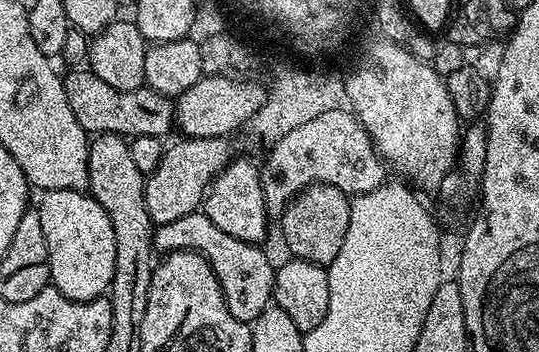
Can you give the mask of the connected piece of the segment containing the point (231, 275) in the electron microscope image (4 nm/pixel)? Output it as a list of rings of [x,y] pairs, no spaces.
[[[204,213],[180,216],[180,220],[158,226],[154,231],[154,249],[158,252],[195,250],[201,254],[220,284],[222,295],[228,304],[228,312],[232,312],[236,320],[253,324],[256,316],[260,316],[260,312],[264,312],[264,308],[271,305],[274,297],[275,263],[270,263],[270,258],[262,251],[261,245],[228,236],[228,232],[216,228],[216,224],[212,224],[212,220],[208,220]]]

